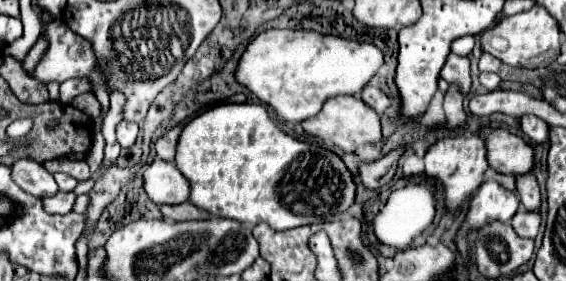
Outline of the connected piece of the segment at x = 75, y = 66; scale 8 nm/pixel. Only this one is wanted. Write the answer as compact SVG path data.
M55 20L51 24L43 24L43 34L49 38L51 46L45 54L45 58L37 64L35 72L31 74L33 78L41 80L43 84L57 80L57 82L65 82L69 78L87 78L93 86L93 94L97 96L97 100L103 106L103 112L109 110L109 98L105 98L105 86L107 86L107 74L103 74L99 70L99 62L97 56L93 54L93 46L89 46L89 42L81 36L77 36L73 30L69 30L67 24L63 24L61 20Z

